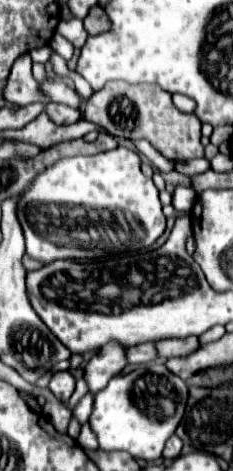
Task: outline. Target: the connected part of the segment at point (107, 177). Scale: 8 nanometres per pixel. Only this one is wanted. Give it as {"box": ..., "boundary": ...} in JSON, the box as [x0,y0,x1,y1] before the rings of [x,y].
{"box":[18,146,166,264],"boundary":[[[124,146],[94,156],[56,162],[52,168],[36,176],[22,192],[18,218],[26,236],[26,254],[44,264],[60,258],[102,258],[114,252],[148,248],[164,234],[166,228],[166,218],[158,200],[158,188],[154,186],[152,178],[146,178],[142,174],[138,152]]]}

